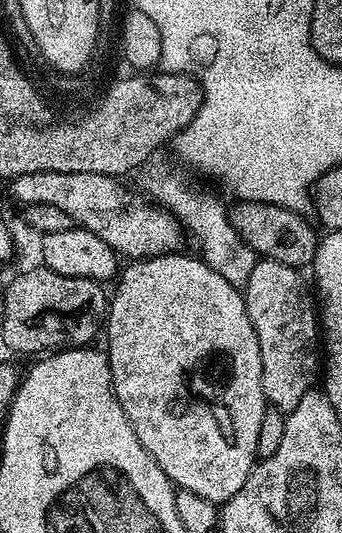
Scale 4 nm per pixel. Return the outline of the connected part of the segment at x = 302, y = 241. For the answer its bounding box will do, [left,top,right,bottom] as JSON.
[229,201,320,269]

